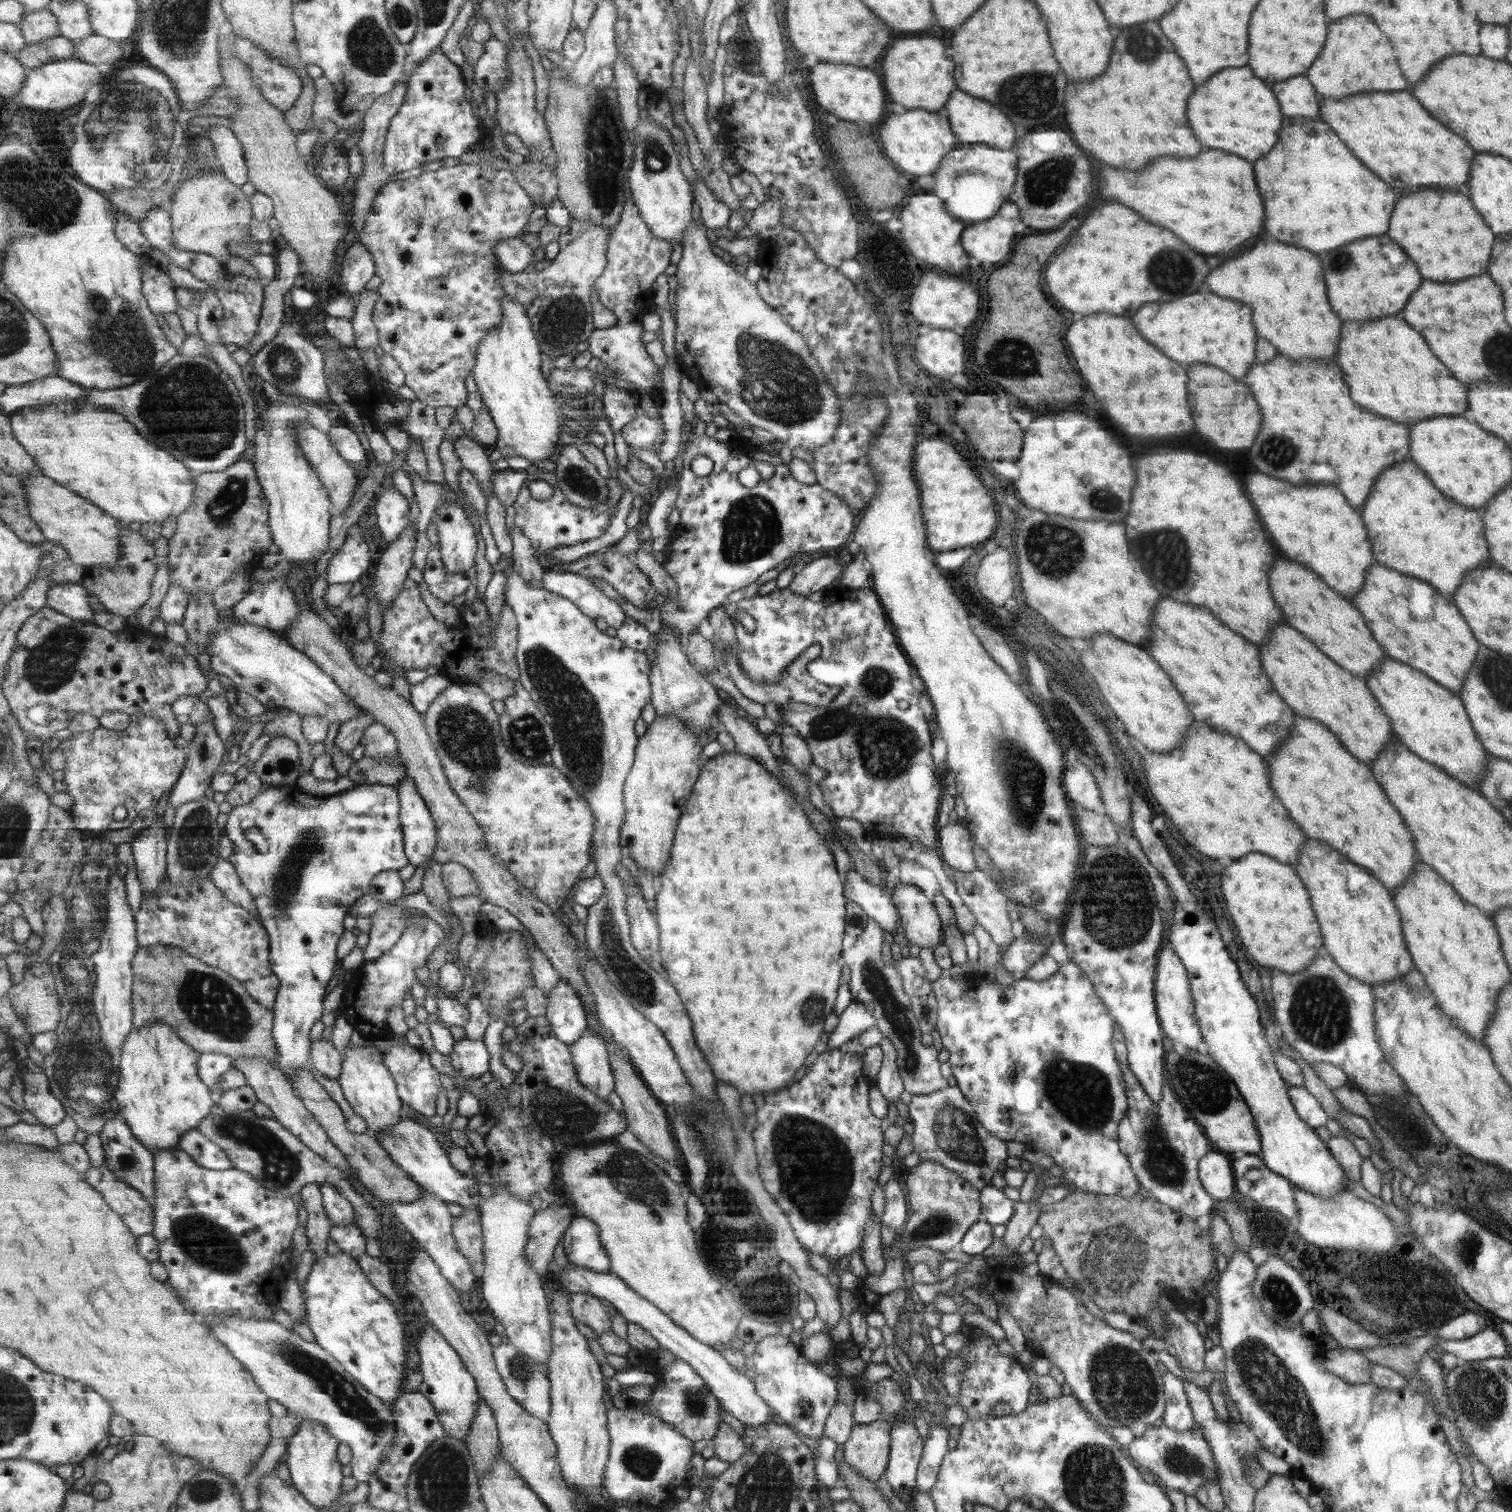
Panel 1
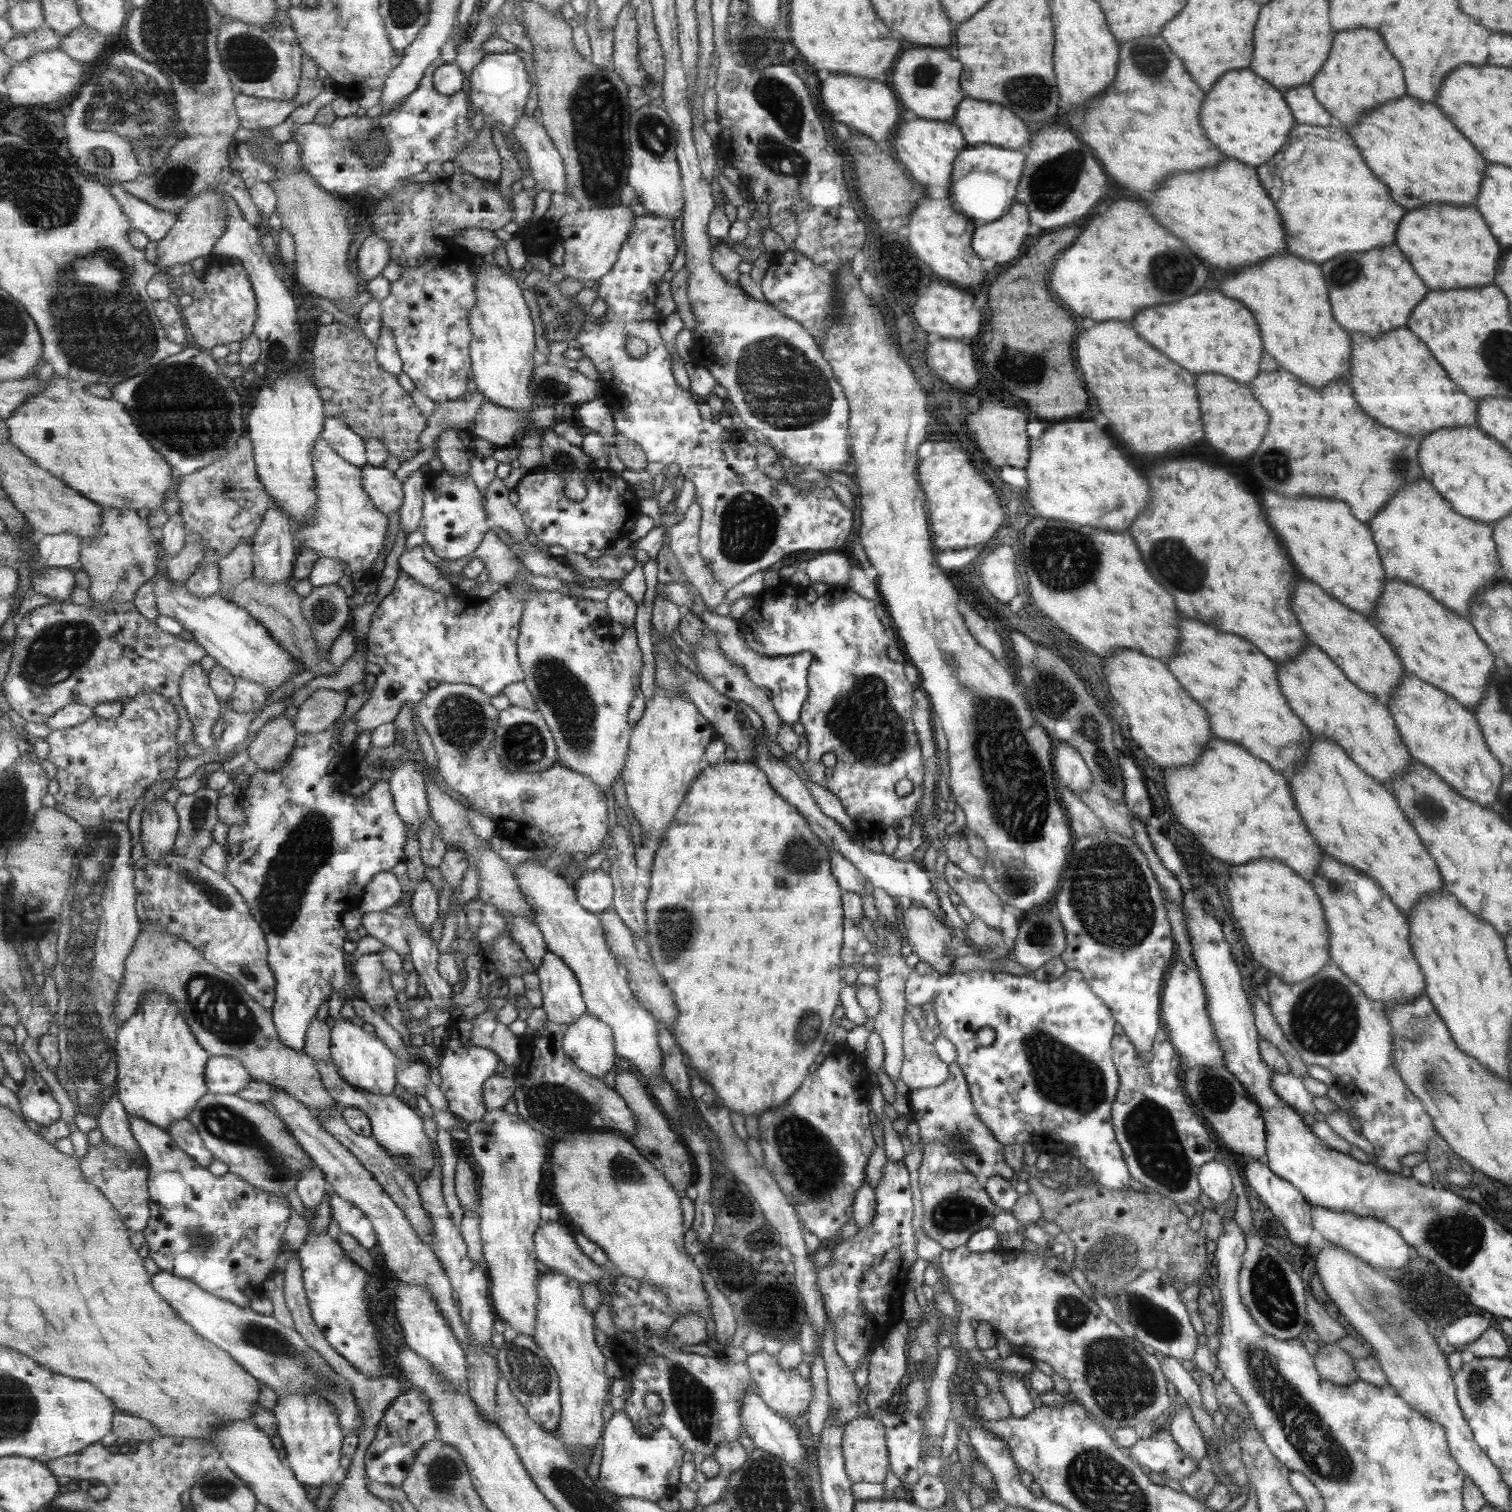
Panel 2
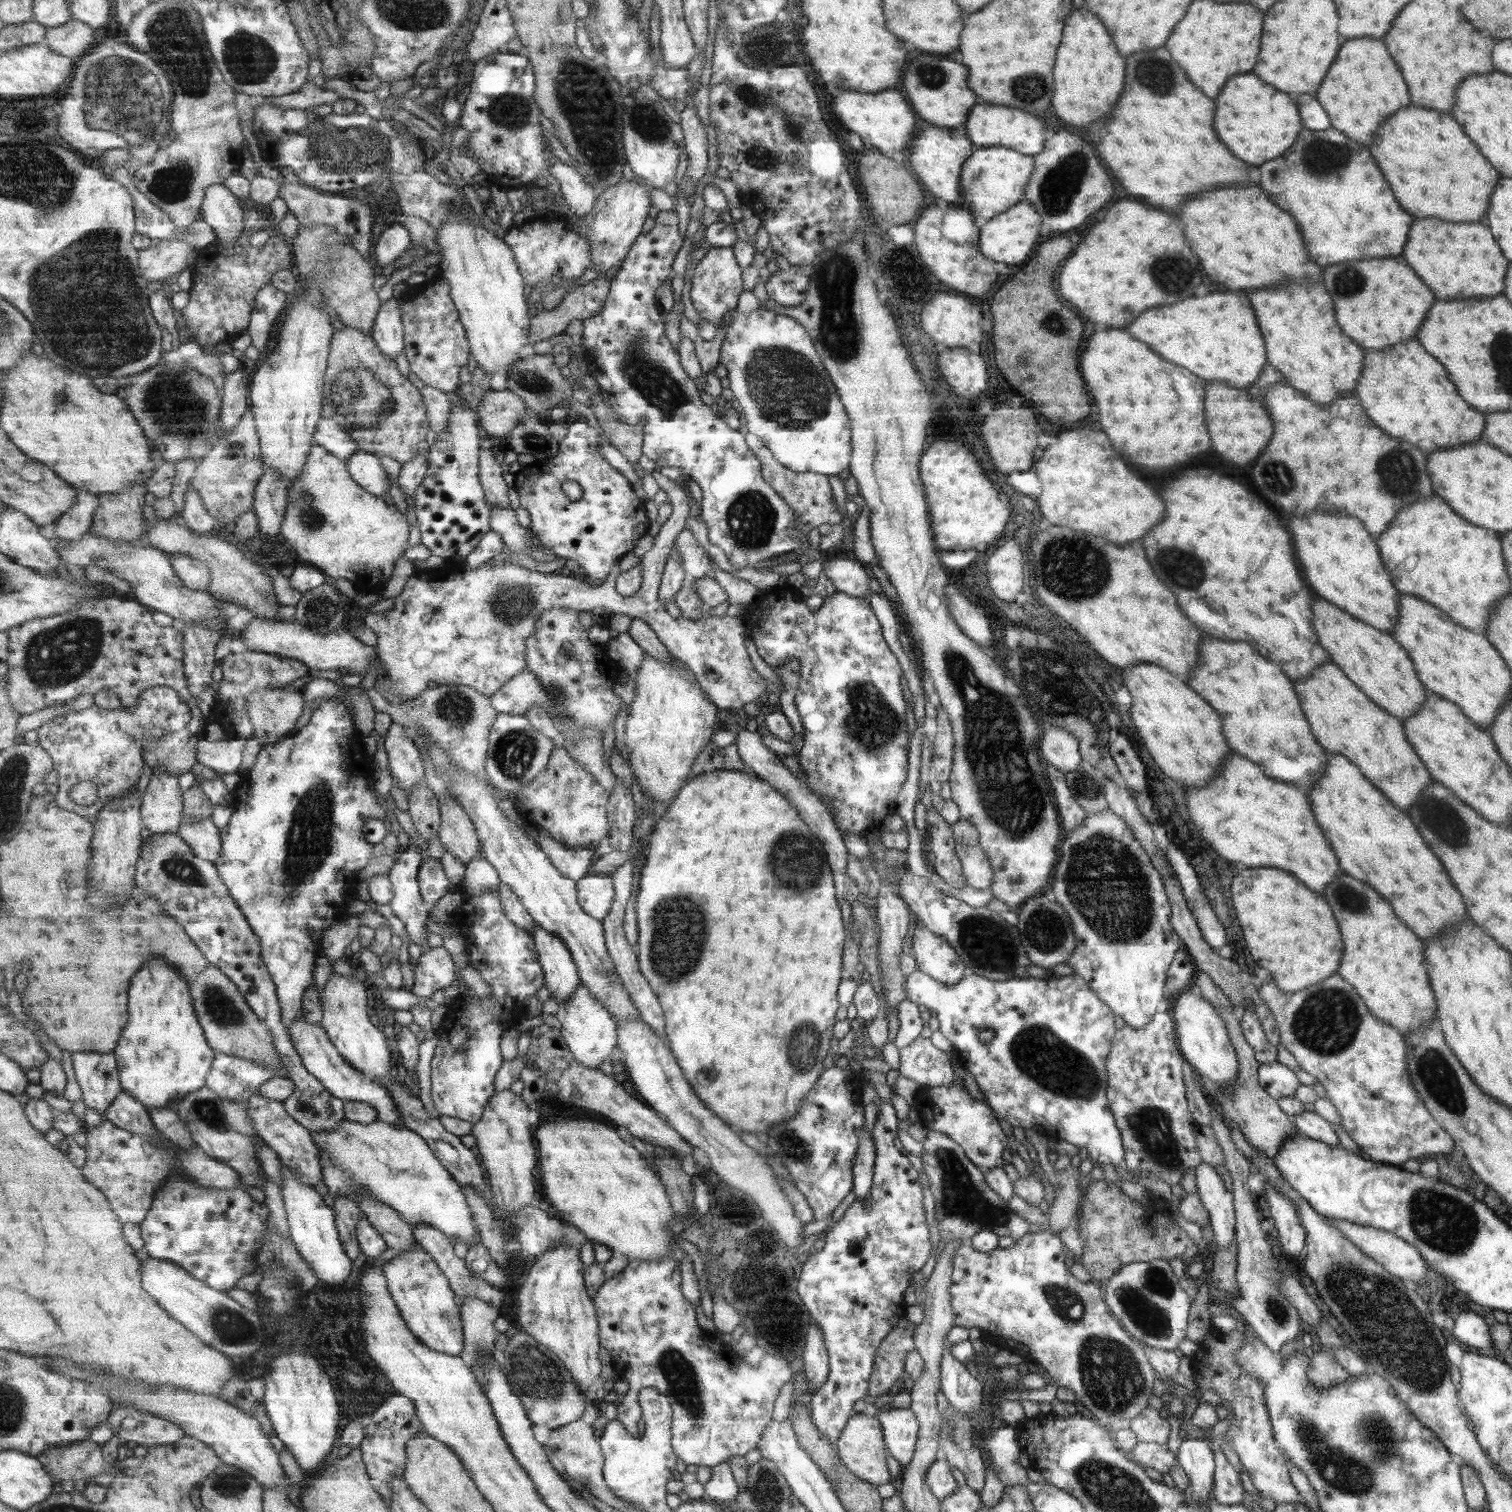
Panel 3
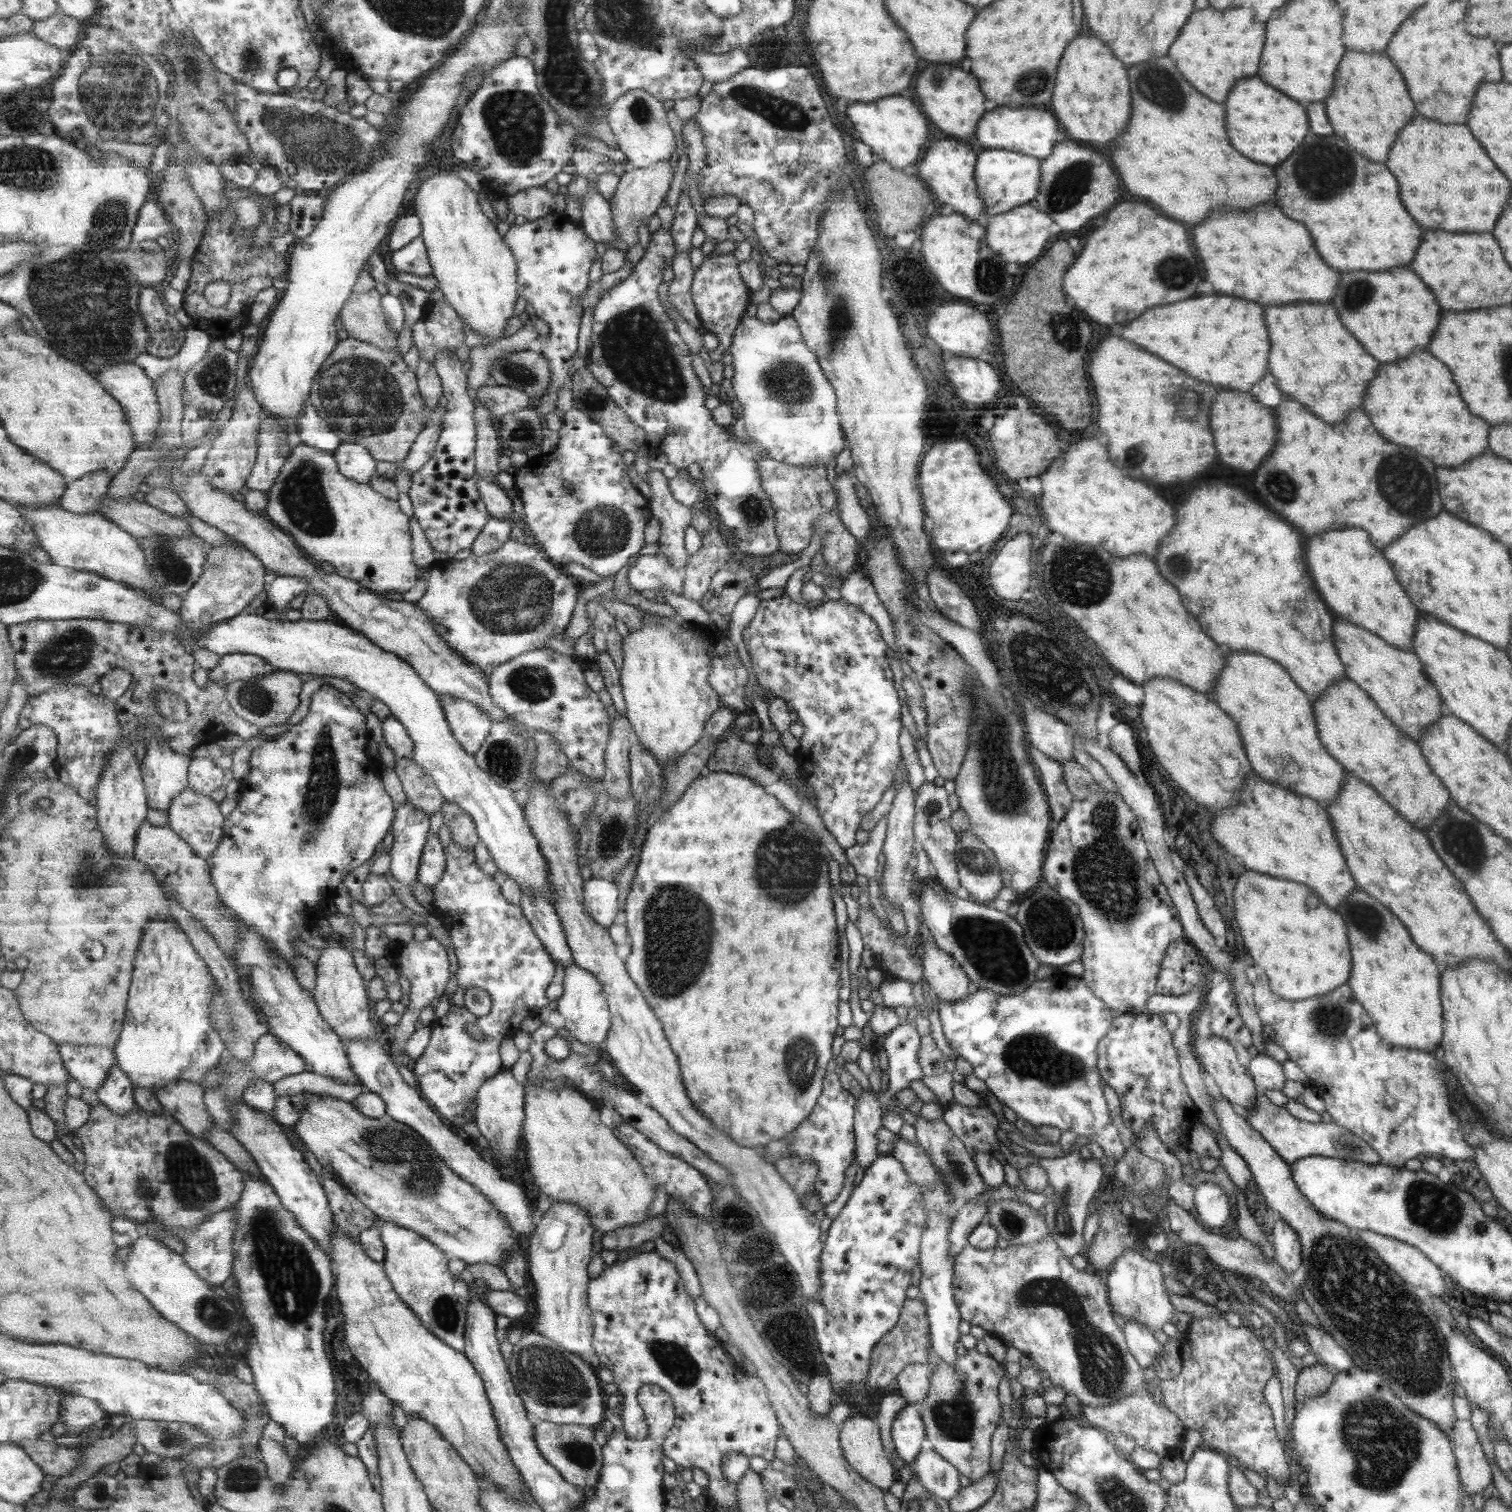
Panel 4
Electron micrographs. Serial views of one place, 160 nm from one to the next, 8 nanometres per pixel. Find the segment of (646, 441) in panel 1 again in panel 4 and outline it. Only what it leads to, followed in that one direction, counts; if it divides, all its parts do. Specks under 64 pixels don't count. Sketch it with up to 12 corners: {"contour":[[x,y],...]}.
{"contour":[[659,228],[593,310],[587,367],[651,456],[699,466],[704,506],[777,550],[755,454],[705,394],[658,293]]}

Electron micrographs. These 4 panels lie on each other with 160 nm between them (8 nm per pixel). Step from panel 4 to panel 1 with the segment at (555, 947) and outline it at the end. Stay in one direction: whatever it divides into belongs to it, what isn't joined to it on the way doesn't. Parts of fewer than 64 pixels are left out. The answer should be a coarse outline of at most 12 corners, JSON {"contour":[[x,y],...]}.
{"contour":[[562,978],[546,1017],[570,1047],[588,1030],[579,993]]}

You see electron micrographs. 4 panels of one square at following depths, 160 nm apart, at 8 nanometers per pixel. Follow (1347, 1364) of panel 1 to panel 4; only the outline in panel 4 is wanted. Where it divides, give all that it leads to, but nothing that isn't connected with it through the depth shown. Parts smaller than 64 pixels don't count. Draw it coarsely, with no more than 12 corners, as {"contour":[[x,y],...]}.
{"contour":[[1319,1362],[1303,1367],[1294,1400],[1304,1402],[1327,1391],[1334,1371]]}

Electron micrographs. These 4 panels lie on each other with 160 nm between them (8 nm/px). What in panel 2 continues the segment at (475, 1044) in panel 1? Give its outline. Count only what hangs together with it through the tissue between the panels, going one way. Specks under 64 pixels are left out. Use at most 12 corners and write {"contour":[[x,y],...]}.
{"contour":[[473,1021],[454,1022],[439,1073],[449,1111],[466,1122],[488,1113],[483,1087],[500,1056],[462,1049]]}

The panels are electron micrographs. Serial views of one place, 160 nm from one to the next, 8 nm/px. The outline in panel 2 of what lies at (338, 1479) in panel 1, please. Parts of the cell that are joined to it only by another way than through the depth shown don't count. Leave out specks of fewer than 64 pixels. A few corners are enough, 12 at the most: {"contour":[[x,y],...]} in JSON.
{"contour":[[319,1395],[273,1413],[286,1462],[309,1488],[341,1468],[346,1435]]}

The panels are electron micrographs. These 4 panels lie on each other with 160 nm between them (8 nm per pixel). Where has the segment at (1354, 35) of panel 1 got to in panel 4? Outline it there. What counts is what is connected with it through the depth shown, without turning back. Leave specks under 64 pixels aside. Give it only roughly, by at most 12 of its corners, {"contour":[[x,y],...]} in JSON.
{"contour":[[1345,52],[1329,123],[1385,162],[1413,116],[1385,54]]}

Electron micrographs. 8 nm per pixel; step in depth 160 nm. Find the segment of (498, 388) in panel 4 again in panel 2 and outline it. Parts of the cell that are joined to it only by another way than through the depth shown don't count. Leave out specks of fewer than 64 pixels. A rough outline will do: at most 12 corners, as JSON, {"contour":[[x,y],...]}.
{"contour":[[486,401],[470,434],[493,447],[511,446],[532,413]]}

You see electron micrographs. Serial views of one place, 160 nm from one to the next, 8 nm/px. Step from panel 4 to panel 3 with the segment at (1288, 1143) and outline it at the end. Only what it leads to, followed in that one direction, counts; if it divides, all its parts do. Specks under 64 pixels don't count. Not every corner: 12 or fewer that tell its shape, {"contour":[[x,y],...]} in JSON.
{"contour":[[1195,969],[1191,984],[1224,1020],[1236,1079],[1203,1095],[1249,1146],[1273,1159],[1299,1132],[1259,1083],[1238,1009]]}

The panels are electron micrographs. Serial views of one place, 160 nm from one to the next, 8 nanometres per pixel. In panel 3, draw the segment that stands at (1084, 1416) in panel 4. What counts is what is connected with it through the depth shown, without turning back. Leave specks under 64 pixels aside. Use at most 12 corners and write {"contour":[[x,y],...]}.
{"contour":[[1145,1408],[1129,1421],[1137,1442],[1166,1443],[1169,1424],[1157,1410]]}

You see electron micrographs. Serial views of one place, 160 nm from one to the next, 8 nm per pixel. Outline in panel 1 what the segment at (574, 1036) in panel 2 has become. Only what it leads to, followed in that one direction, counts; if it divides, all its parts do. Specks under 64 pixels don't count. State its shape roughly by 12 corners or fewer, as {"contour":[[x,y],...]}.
{"contour":[[587,1030],[571,1048],[580,1083],[609,1102],[616,1076],[606,1042]]}

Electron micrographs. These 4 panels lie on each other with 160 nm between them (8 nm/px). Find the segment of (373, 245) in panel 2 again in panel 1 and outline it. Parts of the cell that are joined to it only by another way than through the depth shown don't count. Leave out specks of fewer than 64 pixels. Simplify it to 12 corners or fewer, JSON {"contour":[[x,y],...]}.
{"contour":[[360,241],[345,252],[341,290],[360,295],[376,275],[372,252]]}

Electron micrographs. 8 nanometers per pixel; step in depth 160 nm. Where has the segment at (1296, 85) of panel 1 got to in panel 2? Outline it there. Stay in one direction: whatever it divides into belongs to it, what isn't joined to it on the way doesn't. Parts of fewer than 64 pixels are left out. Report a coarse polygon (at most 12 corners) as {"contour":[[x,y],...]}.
{"contour":[[1309,84],[1283,92],[1297,124],[1327,126],[1329,114],[1311,94]]}

